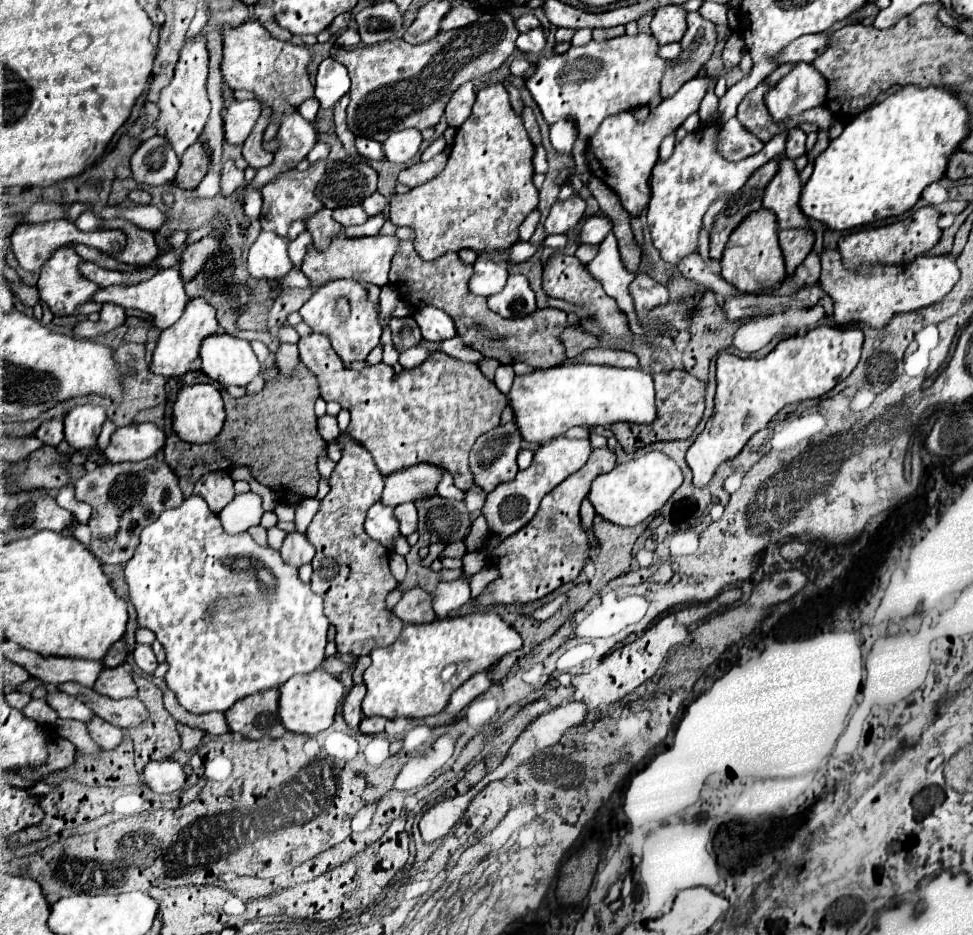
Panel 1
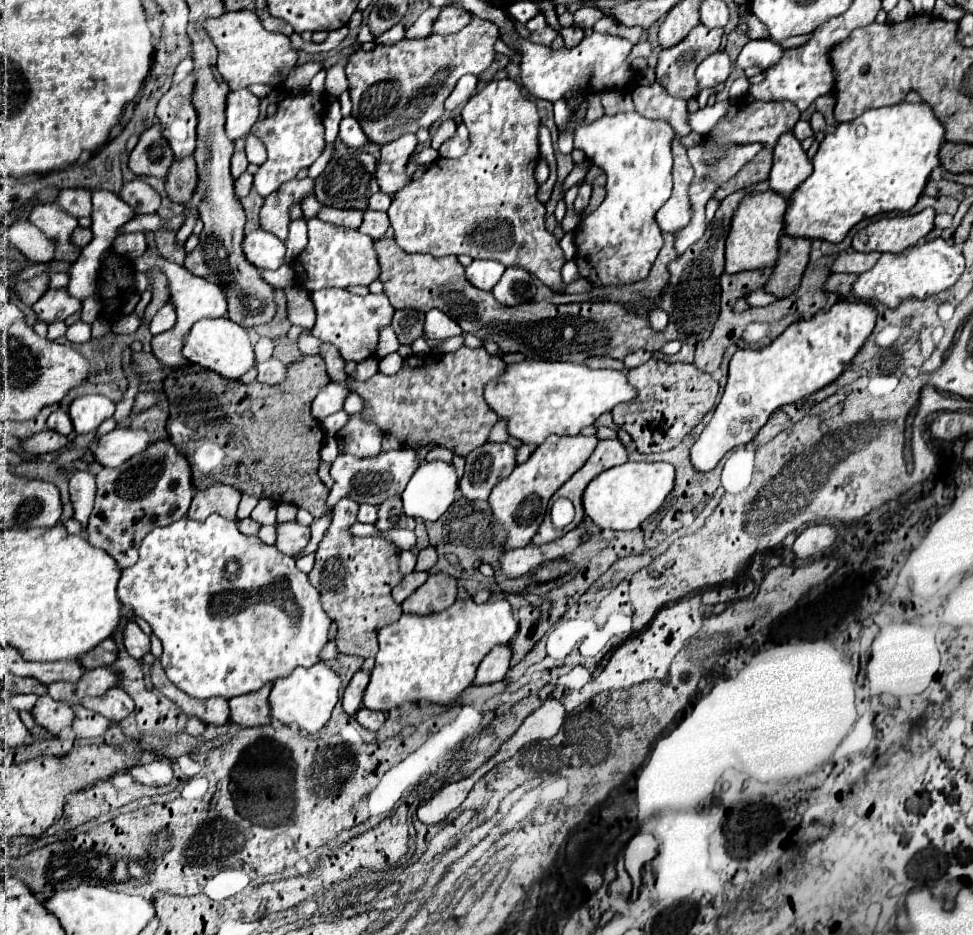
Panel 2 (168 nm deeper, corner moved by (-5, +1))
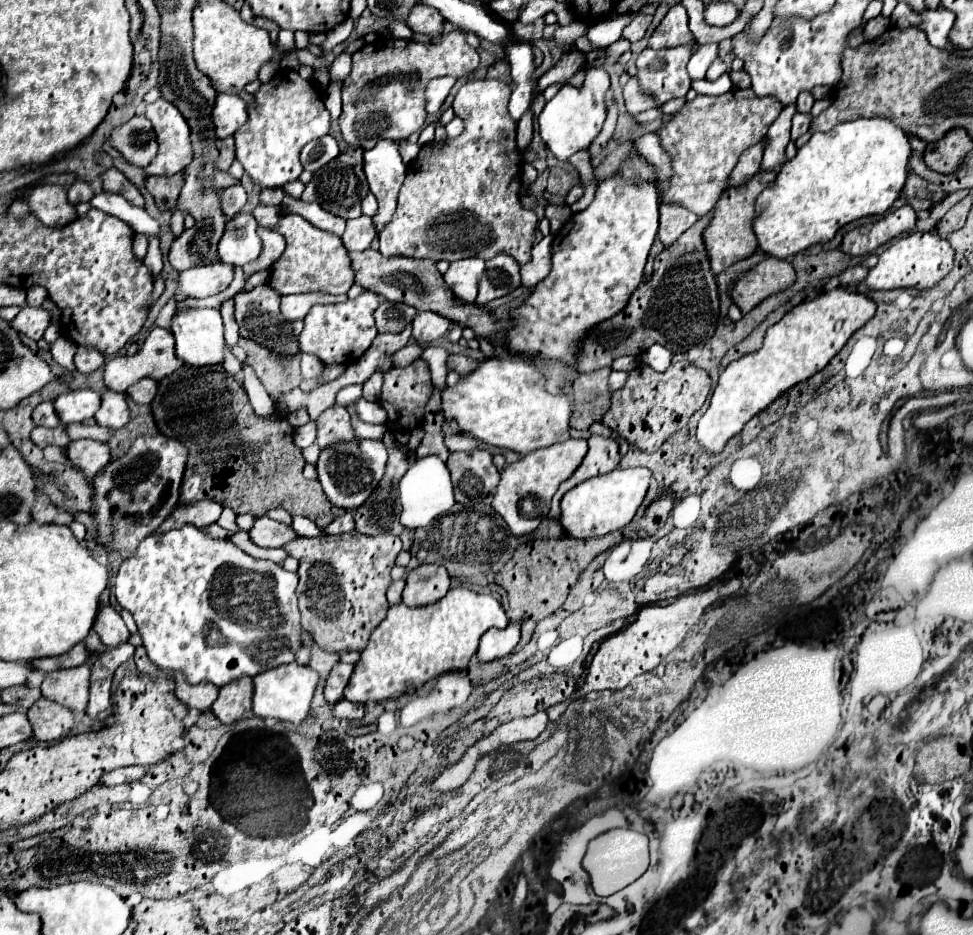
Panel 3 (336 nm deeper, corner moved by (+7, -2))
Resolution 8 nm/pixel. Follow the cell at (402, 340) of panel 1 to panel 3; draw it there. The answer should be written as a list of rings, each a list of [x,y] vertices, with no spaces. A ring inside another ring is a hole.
[[[380,302],[374,312],[378,332],[402,332],[404,326],[416,316],[416,308],[400,302]]]

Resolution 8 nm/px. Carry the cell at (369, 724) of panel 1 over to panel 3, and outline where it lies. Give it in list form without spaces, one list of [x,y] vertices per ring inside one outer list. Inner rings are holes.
[[[346,698],[338,700],[334,706],[332,706],[332,714],[336,718],[346,718],[346,720],[358,720],[364,716],[364,704],[354,704]]]

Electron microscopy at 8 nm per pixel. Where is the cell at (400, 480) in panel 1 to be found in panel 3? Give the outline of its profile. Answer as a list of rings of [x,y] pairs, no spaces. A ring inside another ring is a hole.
[[[340,440],[336,446],[328,446],[320,452],[316,462],[318,482],[322,484],[328,500],[346,510],[356,510],[372,494],[384,476],[384,466],[388,460],[388,450],[380,440]]]

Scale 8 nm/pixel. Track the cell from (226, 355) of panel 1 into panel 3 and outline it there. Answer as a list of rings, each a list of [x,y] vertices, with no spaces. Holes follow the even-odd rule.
[[[178,308],[172,316],[170,330],[176,338],[176,356],[192,366],[220,364],[224,360],[224,326],[218,308]]]

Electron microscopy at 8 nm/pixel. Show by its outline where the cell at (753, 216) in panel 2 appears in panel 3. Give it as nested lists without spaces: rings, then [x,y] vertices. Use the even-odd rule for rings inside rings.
[[[760,170],[756,176],[752,176],[744,184],[728,186],[722,192],[720,200],[716,202],[716,206],[712,210],[712,220],[704,228],[704,246],[706,246],[708,260],[710,260],[710,266],[712,266],[714,274],[720,274],[728,266],[732,266],[738,260],[744,260],[744,258],[748,258],[748,256],[752,256],[756,252],[756,236],[754,236],[754,230],[752,230],[754,200],[774,180],[776,180],[774,170]]]

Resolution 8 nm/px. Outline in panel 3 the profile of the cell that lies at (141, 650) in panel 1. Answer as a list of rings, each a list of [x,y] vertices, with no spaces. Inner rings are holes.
[[[100,604],[98,616],[94,622],[94,630],[100,636],[100,640],[104,642],[104,646],[108,646],[108,648],[114,648],[114,646],[126,642],[130,636],[122,616],[110,604]]]

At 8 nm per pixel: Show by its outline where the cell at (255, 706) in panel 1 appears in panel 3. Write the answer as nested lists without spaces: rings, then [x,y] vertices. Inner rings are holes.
[[[242,676],[238,680],[228,682],[220,688],[220,694],[212,704],[212,712],[222,724],[232,724],[244,718],[244,712],[252,708],[252,692],[254,686],[250,676]]]

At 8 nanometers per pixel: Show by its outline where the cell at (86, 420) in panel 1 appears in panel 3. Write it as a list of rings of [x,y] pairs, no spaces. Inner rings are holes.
[[[90,388],[70,390],[54,400],[54,408],[62,424],[82,422],[84,418],[92,418],[100,408],[100,394]]]

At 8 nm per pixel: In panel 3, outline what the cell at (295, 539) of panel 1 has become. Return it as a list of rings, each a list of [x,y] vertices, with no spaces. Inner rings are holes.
[[[268,516],[256,518],[256,522],[248,530],[248,534],[250,534],[254,544],[264,546],[264,548],[280,548],[296,536],[290,526],[284,526],[276,520],[270,520]]]

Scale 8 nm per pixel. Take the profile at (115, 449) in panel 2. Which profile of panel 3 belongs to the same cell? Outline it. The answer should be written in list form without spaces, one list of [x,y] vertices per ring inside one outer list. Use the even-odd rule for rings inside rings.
[[[94,440],[70,442],[66,448],[66,456],[72,462],[72,466],[80,468],[88,476],[88,480],[94,478],[110,462],[108,446]]]

